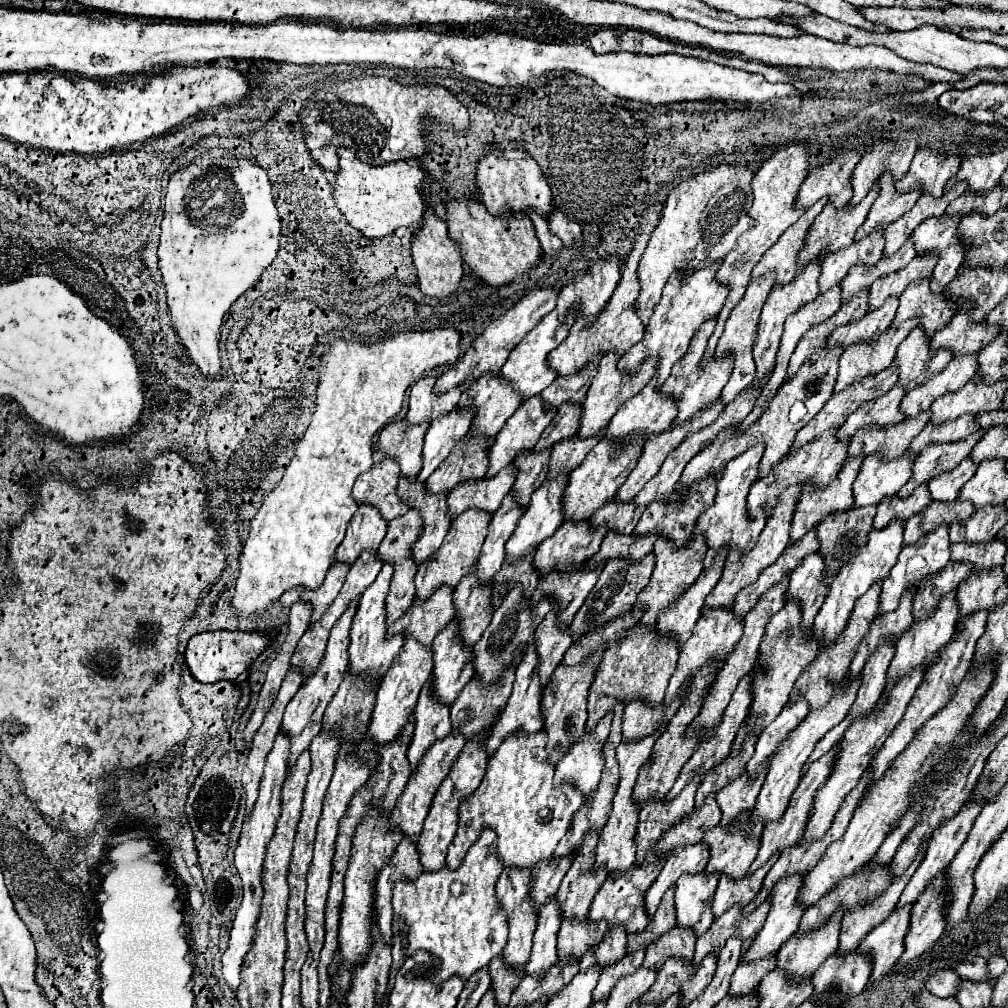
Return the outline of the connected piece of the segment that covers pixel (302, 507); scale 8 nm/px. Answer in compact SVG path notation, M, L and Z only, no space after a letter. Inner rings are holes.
M453 329L399 333L393 339L383 341L379 349L375 349L375 345L363 345L357 341L335 341L329 347L329 351L321 357L323 365L313 419L303 435L303 441L299 441L295 457L291 459L281 483L263 501L263 507L251 523L249 539L241 555L241 573L235 585L235 595L231 599L237 617L247 619L265 613L287 589L317 589L323 583L325 573L333 563L333 553L345 537L347 523L357 511L357 505L351 501L353 483L373 465L373 437L401 411L405 391L415 381L425 377L435 367L451 367L457 359L459 333L453 333Z

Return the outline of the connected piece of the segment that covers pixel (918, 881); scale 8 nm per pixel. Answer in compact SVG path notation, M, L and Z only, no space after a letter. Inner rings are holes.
M963 805L963 809L959 811L959 817L953 817L951 821L947 821L947 825L939 827L939 833L935 833L935 837L931 837L927 845L925 859L913 873L911 881L907 883L897 903L899 909L905 905L913 905L919 899L919 895L927 891L931 881L947 869L947 865L953 861L963 841L967 839L979 811L981 809L967 809L967 805Z

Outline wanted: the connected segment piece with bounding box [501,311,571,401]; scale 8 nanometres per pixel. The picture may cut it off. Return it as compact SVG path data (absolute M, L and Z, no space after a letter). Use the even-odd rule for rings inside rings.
M551 311L547 317L543 317L543 321L539 321L539 325L527 333L527 337L521 341L521 345L517 345L513 351L511 351L511 357L505 361L505 365L501 367L501 379L509 381L511 387L515 391L519 391L521 395L521 401L527 401L535 395L539 395L545 387L549 387L553 381L555 381L555 373L547 367L547 355L549 351L553 351L561 341L565 341L565 337L569 335L569 327L571 327L571 321L565 321L561 323L557 319L557 313Z

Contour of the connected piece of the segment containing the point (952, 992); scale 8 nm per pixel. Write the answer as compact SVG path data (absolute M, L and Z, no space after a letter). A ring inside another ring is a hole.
M937 971L929 979L927 989L929 989L929 993L933 993L937 997L957 997L961 981L963 979L959 975L955 975L955 971Z

